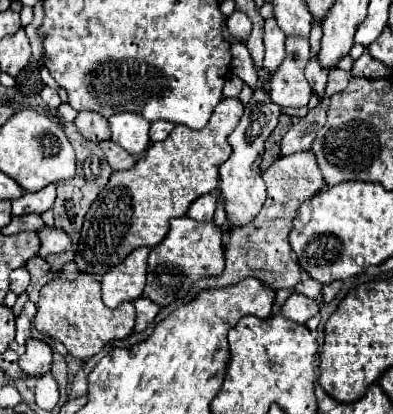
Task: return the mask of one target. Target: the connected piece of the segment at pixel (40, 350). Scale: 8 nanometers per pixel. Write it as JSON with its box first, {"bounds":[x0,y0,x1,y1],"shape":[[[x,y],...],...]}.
{"bounds":[18,339,52,375],"shape":[[[28,339],[26,341],[26,353],[18,357],[18,365],[26,375],[42,375],[50,371],[52,365],[52,349],[38,341],[38,339]]]}

